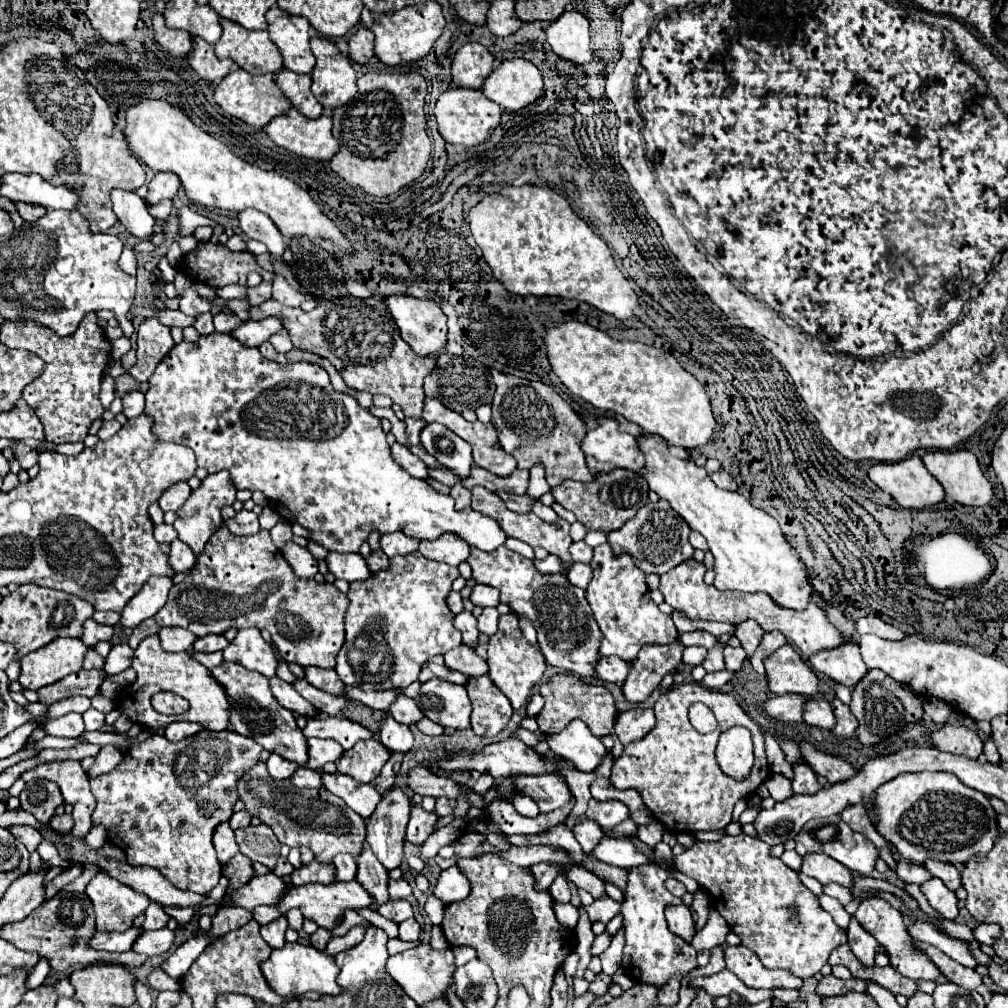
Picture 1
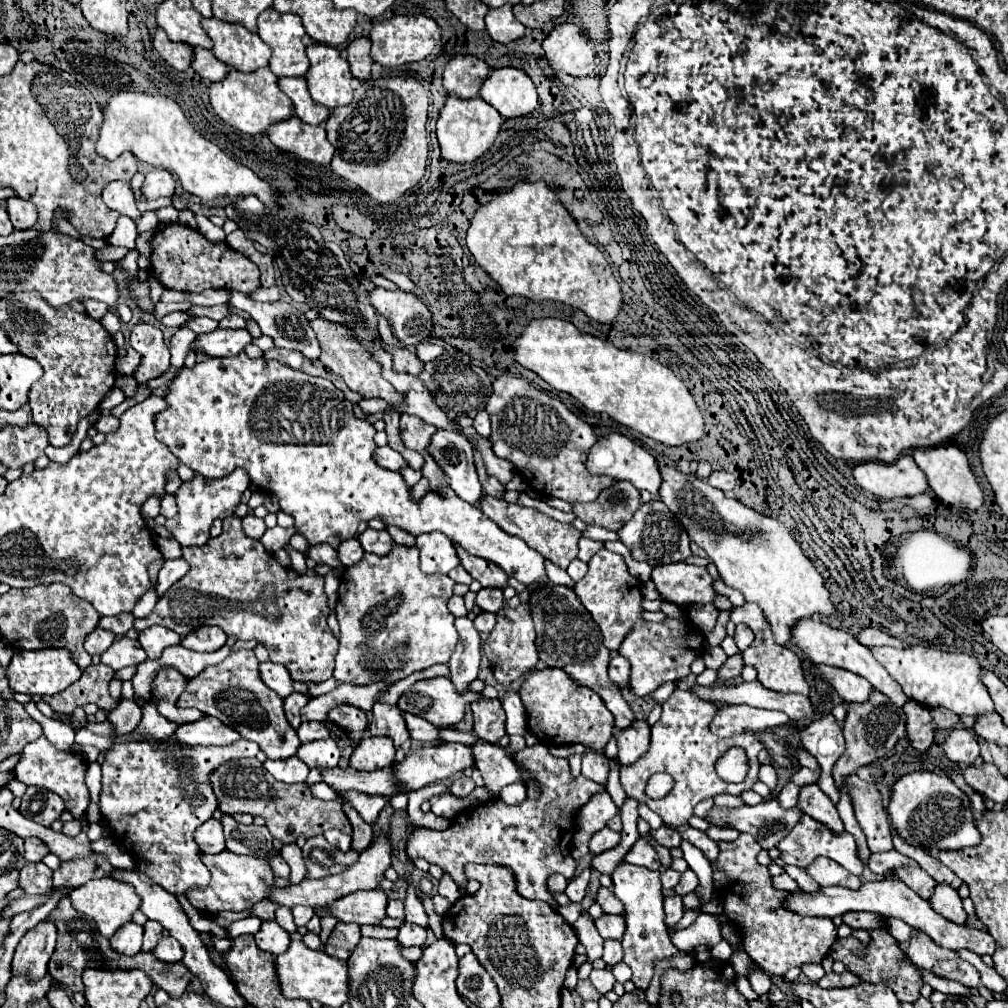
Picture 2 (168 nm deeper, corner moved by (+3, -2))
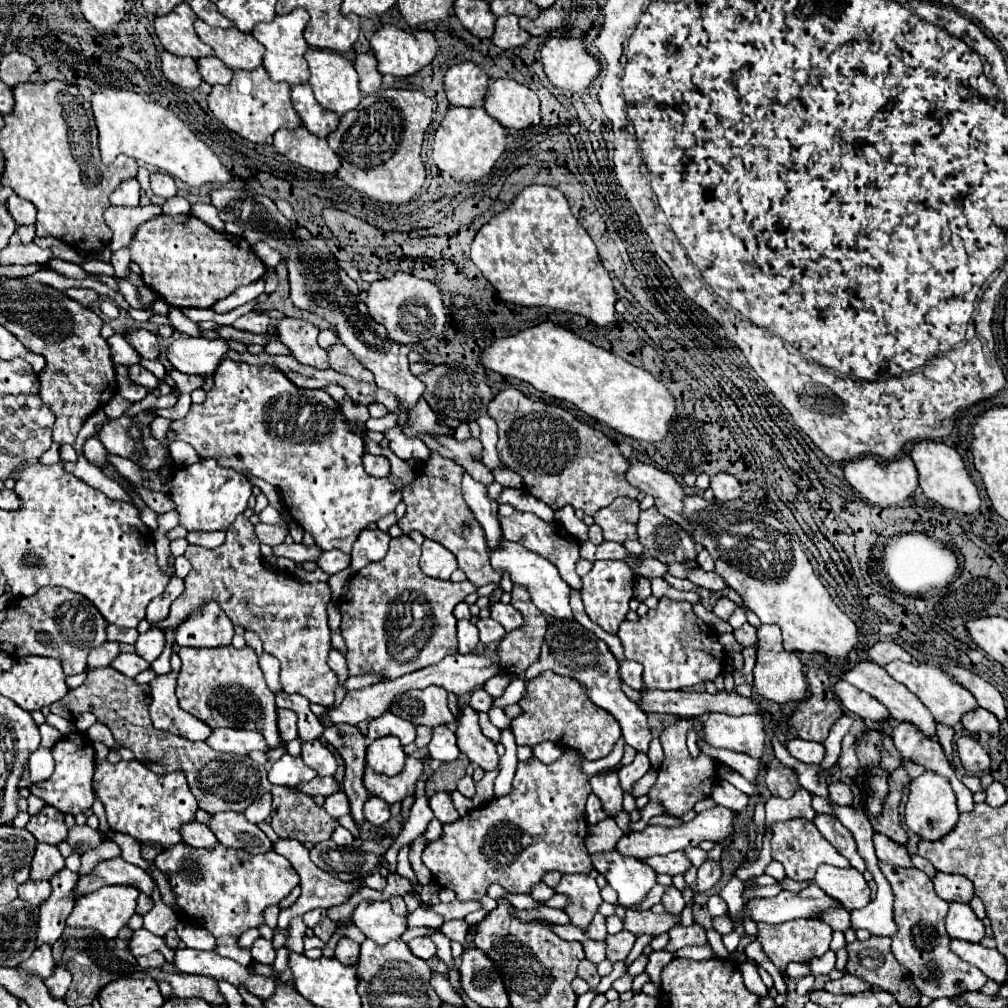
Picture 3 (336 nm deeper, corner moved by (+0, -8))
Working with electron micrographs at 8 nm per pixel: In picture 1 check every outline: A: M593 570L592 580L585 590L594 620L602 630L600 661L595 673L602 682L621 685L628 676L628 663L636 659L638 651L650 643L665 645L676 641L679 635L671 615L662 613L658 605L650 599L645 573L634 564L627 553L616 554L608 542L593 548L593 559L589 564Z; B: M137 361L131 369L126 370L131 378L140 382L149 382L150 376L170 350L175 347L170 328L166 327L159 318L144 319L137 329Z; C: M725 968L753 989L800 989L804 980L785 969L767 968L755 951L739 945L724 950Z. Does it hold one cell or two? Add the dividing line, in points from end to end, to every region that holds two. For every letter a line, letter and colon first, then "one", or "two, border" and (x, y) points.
A: two, border (601, 656), (614, 655), (626, 662)
B: one
C: one

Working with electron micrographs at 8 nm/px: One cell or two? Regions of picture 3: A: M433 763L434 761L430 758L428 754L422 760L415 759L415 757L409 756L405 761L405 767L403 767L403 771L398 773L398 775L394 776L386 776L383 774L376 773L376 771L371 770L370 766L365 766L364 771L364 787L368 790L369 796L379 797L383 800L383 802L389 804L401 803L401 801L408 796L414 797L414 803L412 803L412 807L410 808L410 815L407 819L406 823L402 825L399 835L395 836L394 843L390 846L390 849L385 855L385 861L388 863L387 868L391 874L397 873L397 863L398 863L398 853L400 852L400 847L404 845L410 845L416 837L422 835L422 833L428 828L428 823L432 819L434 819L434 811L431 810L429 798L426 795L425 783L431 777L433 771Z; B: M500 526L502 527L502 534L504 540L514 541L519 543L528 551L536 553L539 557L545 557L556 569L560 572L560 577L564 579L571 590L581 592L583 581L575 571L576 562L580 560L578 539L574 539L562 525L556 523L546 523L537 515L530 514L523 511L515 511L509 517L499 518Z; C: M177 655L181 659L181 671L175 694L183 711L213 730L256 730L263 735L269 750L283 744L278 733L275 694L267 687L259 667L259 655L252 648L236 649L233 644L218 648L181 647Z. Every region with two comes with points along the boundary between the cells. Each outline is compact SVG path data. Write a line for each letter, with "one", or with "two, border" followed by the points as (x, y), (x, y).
A: two, border (422, 760), (422, 770), (415, 781), (414, 793), (411, 795)
B: one
C: one

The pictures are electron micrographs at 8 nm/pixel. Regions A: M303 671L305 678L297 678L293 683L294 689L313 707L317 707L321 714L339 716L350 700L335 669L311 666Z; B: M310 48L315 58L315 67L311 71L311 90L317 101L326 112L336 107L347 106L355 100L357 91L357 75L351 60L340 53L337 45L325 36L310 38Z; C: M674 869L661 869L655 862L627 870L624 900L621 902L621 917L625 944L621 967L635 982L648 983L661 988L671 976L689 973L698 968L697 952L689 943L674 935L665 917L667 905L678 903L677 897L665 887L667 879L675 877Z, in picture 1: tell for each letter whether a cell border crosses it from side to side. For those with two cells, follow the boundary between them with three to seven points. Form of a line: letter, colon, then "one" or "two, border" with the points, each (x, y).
A: two, border (305, 677), (319, 689), (348, 699)
B: one
C: one

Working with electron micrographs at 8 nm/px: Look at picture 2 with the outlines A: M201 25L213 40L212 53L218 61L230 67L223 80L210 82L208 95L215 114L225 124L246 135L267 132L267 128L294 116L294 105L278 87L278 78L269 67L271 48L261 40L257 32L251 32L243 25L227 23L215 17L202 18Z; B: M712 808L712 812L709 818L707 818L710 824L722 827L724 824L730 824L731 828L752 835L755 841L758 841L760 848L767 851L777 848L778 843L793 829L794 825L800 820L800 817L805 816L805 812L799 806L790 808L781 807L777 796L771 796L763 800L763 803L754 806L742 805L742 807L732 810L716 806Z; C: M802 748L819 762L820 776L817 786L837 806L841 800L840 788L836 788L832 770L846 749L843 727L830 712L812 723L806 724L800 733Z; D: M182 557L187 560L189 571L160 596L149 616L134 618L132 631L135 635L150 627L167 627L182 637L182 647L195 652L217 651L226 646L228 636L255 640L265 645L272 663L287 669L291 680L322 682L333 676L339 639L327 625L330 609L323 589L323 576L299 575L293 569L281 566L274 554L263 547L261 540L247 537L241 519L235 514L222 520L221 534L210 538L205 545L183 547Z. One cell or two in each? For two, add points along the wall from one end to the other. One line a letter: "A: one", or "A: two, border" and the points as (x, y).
A: two, border (268, 66), (256, 68), (251, 72), (242, 72), (234, 67), (230, 68)
B: one
C: one
D: two, border (228, 635), (217, 625), (204, 625), (189, 632), (182, 638)

